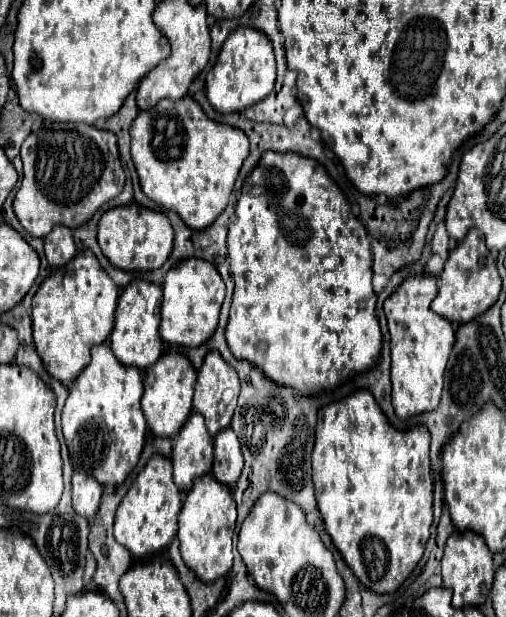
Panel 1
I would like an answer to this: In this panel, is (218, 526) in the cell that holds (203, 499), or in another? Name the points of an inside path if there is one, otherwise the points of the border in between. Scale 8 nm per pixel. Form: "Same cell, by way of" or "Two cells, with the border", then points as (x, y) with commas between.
Same cell, by way of (214, 518)

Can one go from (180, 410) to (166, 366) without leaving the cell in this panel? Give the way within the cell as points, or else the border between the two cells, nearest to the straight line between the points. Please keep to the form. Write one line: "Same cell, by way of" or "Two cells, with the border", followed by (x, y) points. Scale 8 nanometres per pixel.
Same cell, by way of (164, 391)

